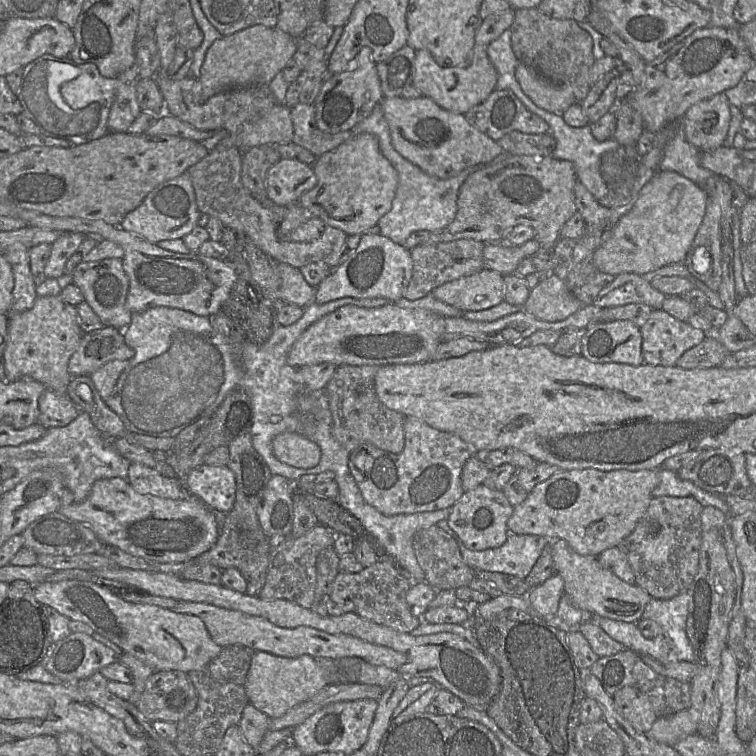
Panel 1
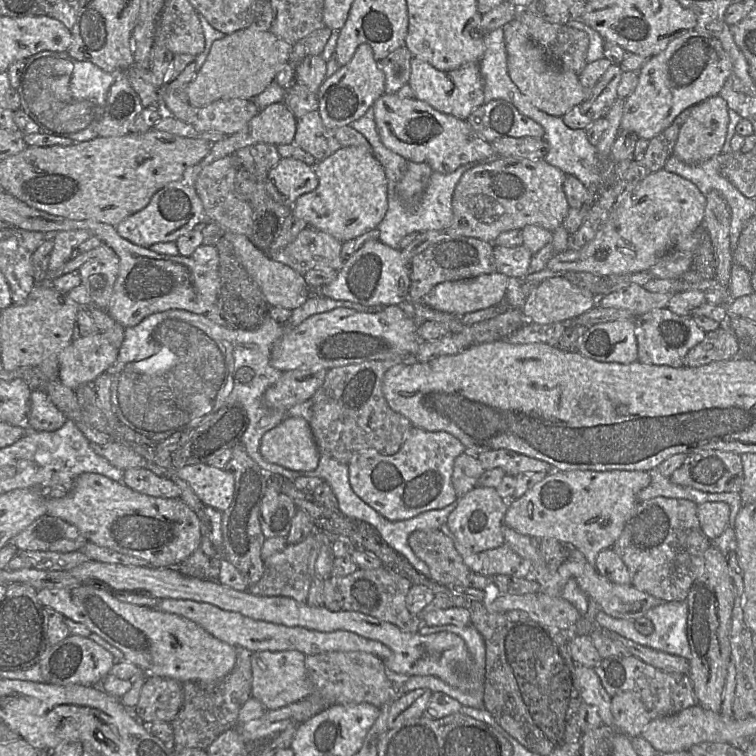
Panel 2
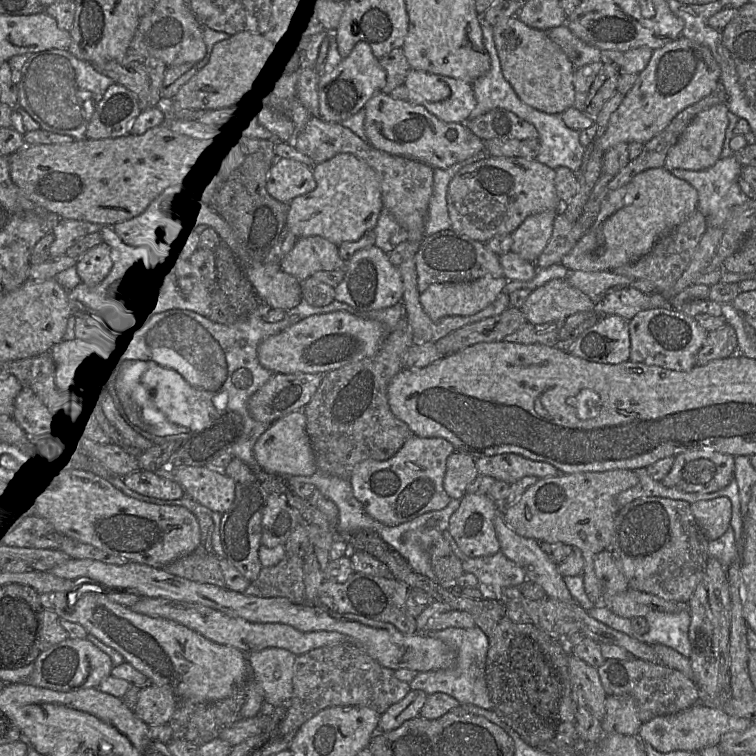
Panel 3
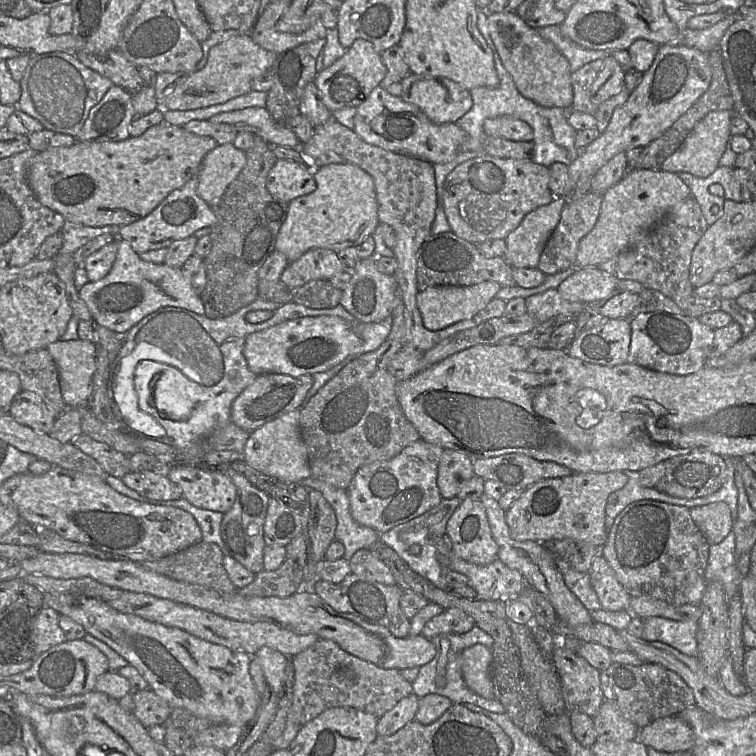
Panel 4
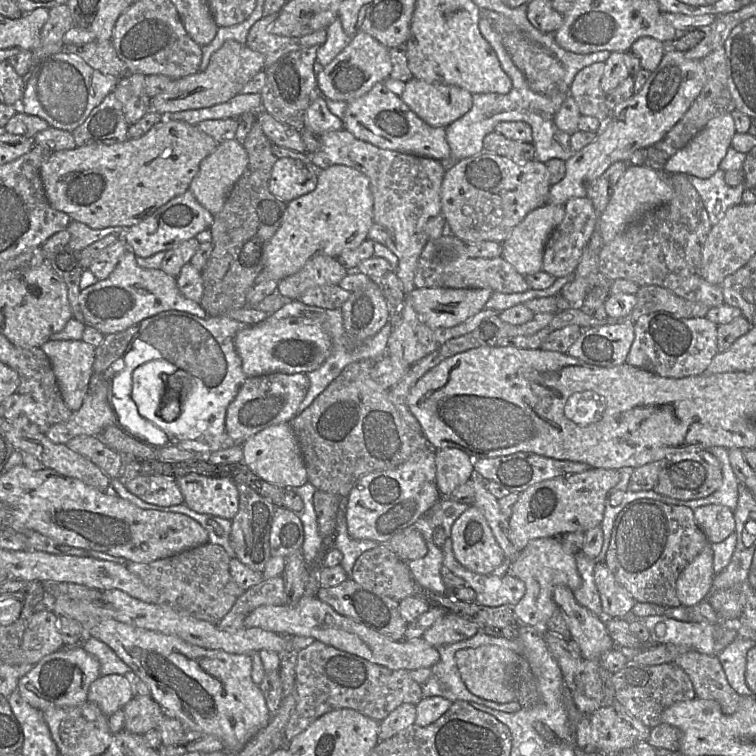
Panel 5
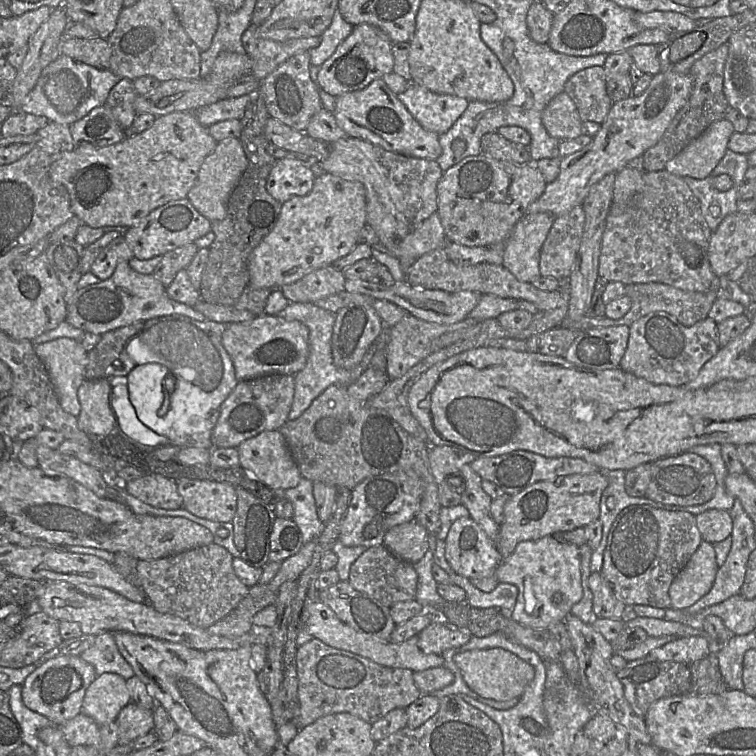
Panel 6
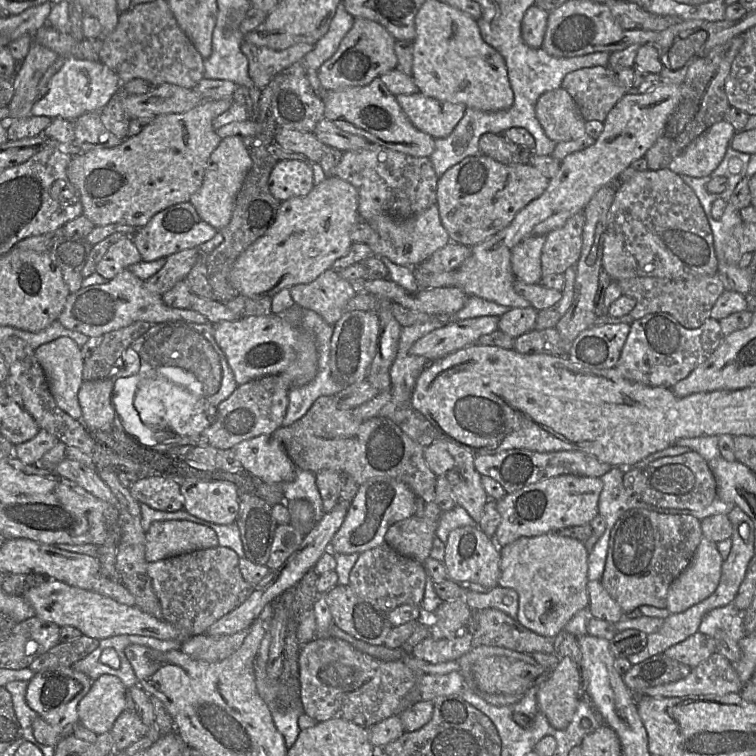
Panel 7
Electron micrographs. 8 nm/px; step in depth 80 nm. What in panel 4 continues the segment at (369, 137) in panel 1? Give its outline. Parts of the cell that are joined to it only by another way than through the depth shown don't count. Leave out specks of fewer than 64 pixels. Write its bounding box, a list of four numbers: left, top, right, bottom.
[275,164,379,263]

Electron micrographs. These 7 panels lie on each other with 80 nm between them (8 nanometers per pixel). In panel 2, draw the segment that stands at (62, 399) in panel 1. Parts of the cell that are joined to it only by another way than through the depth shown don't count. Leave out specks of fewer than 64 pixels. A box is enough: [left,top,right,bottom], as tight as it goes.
[29,389,66,432]

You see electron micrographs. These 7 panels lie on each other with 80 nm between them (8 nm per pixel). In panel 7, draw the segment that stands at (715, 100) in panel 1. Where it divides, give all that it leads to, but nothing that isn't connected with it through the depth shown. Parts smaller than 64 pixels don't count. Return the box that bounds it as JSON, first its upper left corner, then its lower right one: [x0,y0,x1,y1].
[668,120,735,178]

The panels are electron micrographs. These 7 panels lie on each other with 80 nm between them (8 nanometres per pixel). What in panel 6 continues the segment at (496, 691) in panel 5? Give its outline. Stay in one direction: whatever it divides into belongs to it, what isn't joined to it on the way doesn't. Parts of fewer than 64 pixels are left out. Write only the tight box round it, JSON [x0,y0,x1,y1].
[454,648,535,701]

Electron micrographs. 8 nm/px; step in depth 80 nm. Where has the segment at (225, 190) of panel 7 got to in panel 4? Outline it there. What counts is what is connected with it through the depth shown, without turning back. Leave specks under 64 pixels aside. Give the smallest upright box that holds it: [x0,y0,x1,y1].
[198,143,246,206]

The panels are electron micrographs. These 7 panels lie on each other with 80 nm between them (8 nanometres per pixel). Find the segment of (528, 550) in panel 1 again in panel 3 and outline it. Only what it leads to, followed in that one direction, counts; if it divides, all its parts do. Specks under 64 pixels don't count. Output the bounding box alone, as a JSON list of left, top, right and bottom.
[442,529,526,597]

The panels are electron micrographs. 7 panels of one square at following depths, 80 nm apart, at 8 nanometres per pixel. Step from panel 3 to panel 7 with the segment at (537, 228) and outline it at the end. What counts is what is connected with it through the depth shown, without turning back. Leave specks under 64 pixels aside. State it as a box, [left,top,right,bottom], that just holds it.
[511,236,546,284]

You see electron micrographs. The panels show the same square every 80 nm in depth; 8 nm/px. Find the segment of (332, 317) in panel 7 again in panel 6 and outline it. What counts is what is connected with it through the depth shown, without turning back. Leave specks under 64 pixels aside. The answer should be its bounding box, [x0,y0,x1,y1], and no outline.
[280,265,346,303]

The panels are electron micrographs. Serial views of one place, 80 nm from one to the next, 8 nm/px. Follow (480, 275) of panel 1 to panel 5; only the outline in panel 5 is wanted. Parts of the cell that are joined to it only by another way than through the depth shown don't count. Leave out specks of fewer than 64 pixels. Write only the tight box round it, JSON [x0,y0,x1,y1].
[405,288,492,328]

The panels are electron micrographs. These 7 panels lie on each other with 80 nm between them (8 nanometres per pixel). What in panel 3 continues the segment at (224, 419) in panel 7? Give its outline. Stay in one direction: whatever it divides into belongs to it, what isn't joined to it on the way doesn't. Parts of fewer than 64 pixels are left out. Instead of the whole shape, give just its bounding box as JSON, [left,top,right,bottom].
[248,373,322,424]

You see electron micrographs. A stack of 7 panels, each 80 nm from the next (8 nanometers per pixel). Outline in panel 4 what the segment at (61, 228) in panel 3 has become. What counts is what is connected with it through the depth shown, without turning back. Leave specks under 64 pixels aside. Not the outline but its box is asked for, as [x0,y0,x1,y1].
[59,220,122,255]

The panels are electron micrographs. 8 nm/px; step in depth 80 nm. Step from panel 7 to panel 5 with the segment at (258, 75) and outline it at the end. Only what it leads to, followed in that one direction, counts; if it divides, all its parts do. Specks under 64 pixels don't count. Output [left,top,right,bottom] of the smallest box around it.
[246,14,327,68]

